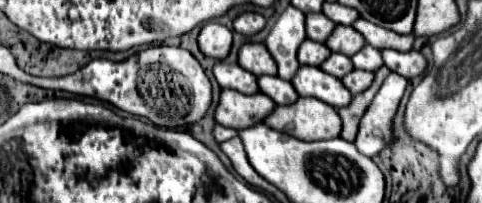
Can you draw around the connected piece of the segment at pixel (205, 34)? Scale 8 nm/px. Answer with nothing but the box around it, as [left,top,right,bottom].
[199,22,231,60]

